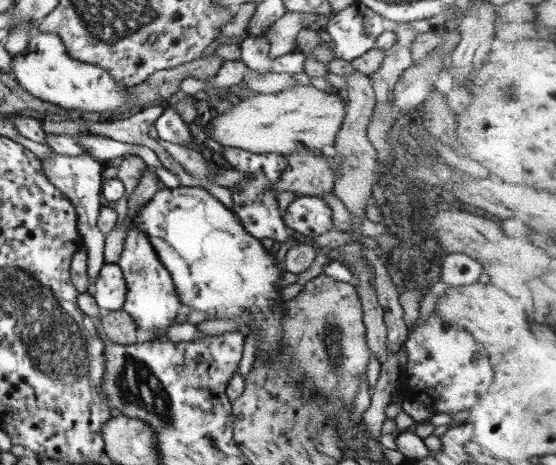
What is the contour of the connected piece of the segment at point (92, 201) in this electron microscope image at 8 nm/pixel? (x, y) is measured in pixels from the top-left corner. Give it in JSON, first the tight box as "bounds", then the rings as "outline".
{"bounds":[42,153,105,295],"outline":[[[87,153],[77,156],[67,156],[65,154],[53,154],[49,159],[42,162],[42,169],[45,176],[76,206],[77,228],[82,236],[82,246],[86,248],[87,257],[87,279],[89,279],[89,295],[94,294],[95,281],[105,265],[104,261],[104,234],[99,230],[97,221],[99,211],[104,202],[102,196],[102,182],[104,177],[102,171],[105,163],[93,158]]]}

